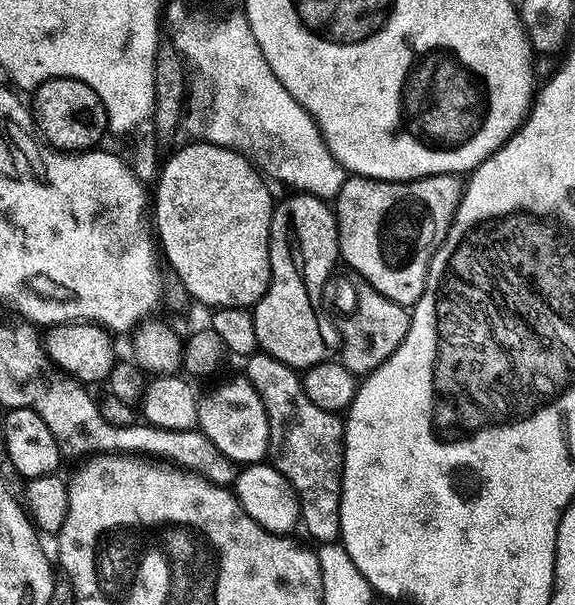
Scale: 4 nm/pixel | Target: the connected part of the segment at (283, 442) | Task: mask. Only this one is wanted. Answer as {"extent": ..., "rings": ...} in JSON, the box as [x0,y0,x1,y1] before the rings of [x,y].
{"extent":[244,354,344,545],"rings":[[[255,354],[245,361],[244,375],[263,399],[268,416],[269,463],[284,474],[298,494],[302,507],[301,527],[319,545],[333,544],[342,535],[342,454],[344,420],[341,415],[320,410],[302,388],[299,373],[284,362],[265,354]]]}

